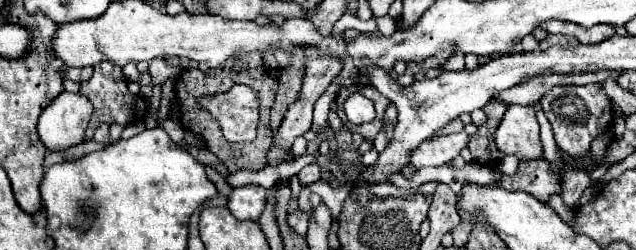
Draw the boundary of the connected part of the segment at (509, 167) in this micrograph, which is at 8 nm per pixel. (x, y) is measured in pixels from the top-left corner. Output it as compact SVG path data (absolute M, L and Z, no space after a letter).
M507 155L503 161L501 161L501 165L499 165L499 171L503 173L503 175L513 175L515 171L517 171L517 165L519 165L519 157L515 157L515 155Z

